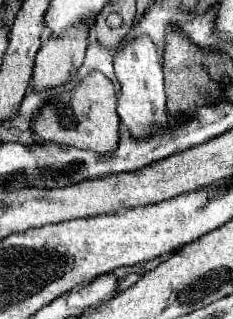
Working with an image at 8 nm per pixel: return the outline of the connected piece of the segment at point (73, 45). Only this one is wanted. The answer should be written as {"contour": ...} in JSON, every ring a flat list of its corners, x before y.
{"contour":[[74,31,74,35,66,35,66,39,46,39,36,55,30,89,40,93,72,81,84,63,86,47,88,39,82,31]]}

